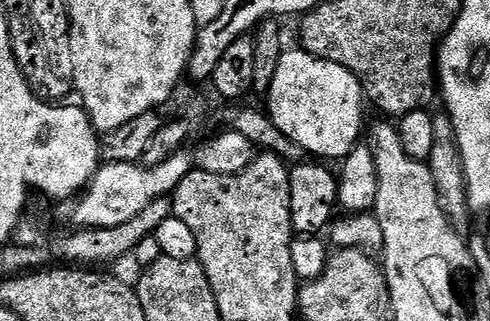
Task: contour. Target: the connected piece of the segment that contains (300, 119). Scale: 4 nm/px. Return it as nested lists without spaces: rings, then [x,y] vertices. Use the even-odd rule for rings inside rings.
[[[299,47],[289,48],[282,55],[282,63],[278,63],[278,71],[274,74],[274,83],[267,91],[266,100],[267,116],[272,118],[278,131],[294,139],[294,143],[298,143],[298,147],[302,147],[305,154],[313,158],[342,159],[361,140],[360,132],[364,129],[364,105],[366,109],[364,89],[360,85],[359,77],[355,77],[351,71],[338,63],[305,53]]]

